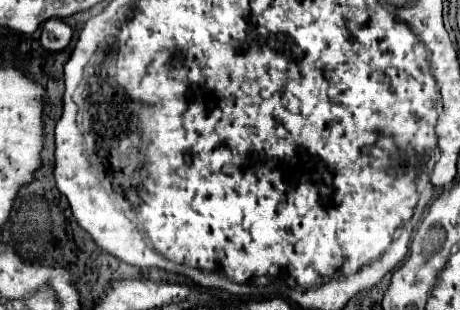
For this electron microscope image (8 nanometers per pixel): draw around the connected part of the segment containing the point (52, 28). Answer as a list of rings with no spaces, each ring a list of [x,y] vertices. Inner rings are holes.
[[[48,19],[42,27],[42,35],[40,35],[40,43],[46,51],[50,53],[56,53],[56,51],[62,51],[68,47],[72,39],[72,29],[60,21],[60,19]]]

